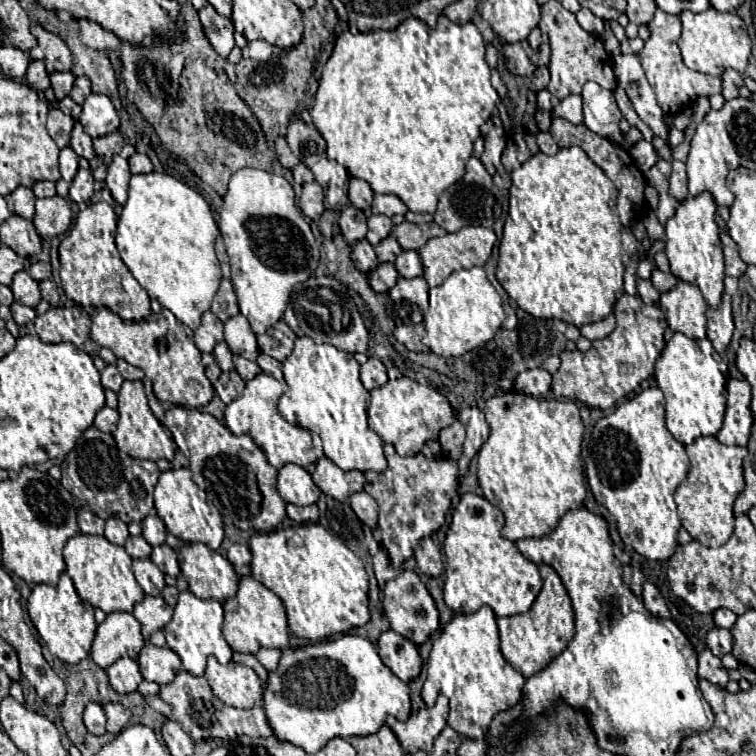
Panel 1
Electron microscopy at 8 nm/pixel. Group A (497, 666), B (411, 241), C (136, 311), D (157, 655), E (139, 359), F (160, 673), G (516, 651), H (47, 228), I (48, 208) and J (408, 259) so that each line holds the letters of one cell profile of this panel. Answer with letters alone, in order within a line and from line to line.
A
B
C
D F
E
G
H I
J

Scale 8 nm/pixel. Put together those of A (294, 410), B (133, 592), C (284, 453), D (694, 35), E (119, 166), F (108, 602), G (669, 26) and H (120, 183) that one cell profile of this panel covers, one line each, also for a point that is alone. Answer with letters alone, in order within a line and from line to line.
A
B F
C
D
E H
G

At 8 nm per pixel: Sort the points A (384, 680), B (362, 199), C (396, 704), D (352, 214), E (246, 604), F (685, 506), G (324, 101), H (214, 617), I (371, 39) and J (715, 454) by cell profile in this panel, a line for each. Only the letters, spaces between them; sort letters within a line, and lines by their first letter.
A C
B
D
E
F J
G I
H

